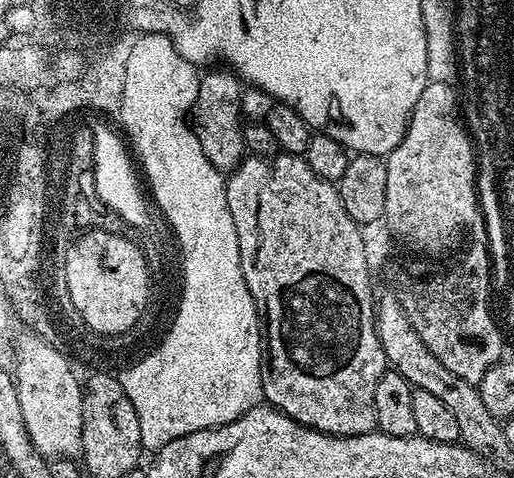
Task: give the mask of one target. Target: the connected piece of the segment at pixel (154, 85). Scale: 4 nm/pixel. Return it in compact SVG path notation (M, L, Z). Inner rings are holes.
M167 44L167 56L153 56L153 72L145 72L143 102L133 108L129 106L129 96L125 93L127 136L132 149L137 149L141 157L141 166L145 169L141 170L147 187L157 192L161 205L177 226L188 262L188 293L172 338L164 342L154 357L137 366L137 372L130 370L131 374L139 374L129 376L129 395L131 404L135 404L135 416L139 416L141 445L150 452L163 449L179 436L227 424L252 410L263 398L263 326L241 271L239 236L235 232L235 220L231 220L231 208L227 208L227 178L215 168L215 164L211 164L211 160L207 160L207 156L203 156L203 148L187 121L200 83L198 67L179 56L173 44Z

